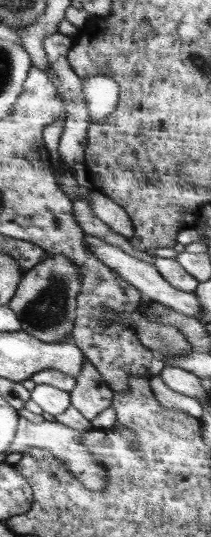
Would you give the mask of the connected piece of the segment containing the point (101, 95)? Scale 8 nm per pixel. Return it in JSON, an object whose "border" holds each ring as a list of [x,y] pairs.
{"border":[[[97,75],[97,78],[83,80],[82,84],[90,120],[92,123],[100,122],[117,105],[119,99],[118,83],[107,75]]]}

